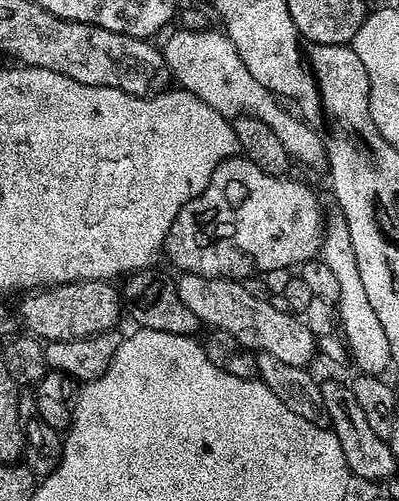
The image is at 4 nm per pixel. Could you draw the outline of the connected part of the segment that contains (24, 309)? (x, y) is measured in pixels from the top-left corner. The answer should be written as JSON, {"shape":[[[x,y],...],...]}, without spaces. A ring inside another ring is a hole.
{"shape":[[[68,280],[55,282],[18,297],[18,317],[22,327],[40,341],[89,338],[112,331],[121,316],[121,296],[114,283],[106,280]]]}

